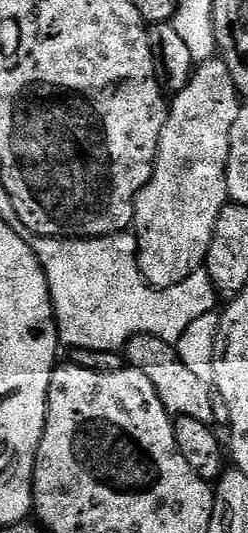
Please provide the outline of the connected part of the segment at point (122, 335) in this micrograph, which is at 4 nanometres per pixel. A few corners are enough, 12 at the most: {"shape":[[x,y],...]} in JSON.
{"shape":[[134,232],[32,236],[59,340],[175,343],[216,308],[206,268],[168,289]]}

